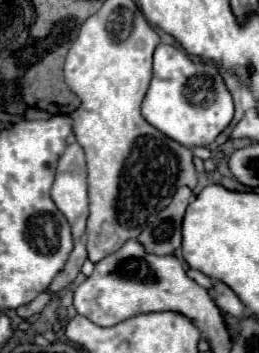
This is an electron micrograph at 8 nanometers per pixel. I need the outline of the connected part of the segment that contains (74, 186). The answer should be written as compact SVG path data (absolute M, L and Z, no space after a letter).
M63 154L59 158L51 198L59 212L67 218L73 240L79 240L85 234L85 224L89 216L85 154Z

